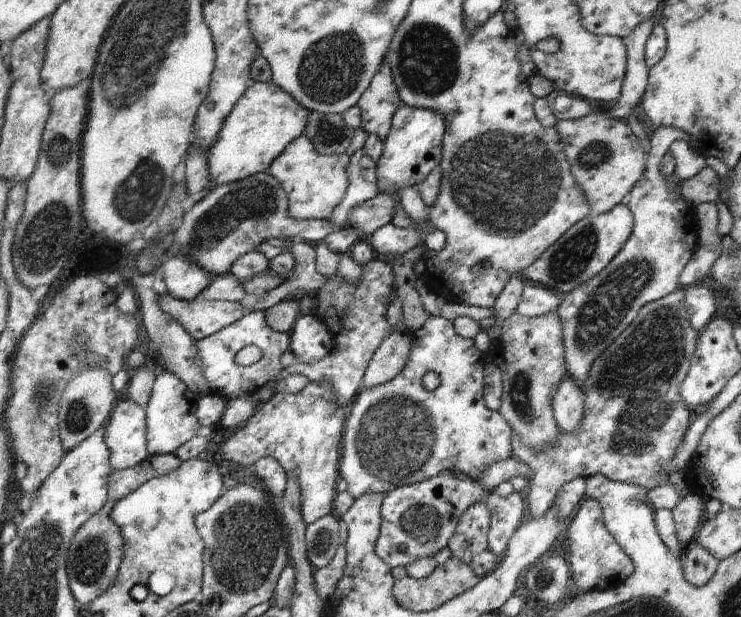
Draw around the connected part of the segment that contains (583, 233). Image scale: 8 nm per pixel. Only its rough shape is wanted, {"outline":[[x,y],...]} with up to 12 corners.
{"outline":[[620,203],[571,226],[521,273],[570,294],[632,236]]}

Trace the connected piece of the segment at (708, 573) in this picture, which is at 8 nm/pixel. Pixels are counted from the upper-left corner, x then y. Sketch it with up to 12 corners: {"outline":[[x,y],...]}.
{"outline":[[693,542],[683,555],[684,576],[700,588],[712,580],[719,560]]}

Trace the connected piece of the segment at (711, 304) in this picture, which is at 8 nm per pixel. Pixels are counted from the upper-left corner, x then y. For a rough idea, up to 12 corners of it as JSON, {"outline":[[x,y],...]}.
{"outline":[[699,284],[686,287],[684,306],[700,332],[716,312],[716,294]]}

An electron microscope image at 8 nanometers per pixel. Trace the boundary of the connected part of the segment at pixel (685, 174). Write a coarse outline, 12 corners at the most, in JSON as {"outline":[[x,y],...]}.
{"outline":[[684,140],[670,145],[680,181],[705,167],[703,151]]}

